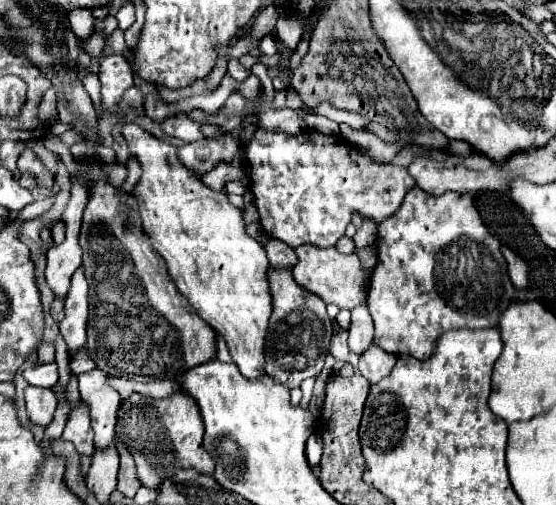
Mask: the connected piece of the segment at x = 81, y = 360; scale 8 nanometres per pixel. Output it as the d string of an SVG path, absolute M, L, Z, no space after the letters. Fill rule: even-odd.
M79 349L75 355L71 355L71 363L69 365L79 375L79 373L85 373L85 371L93 369L95 367L95 361L89 359L89 353L85 349Z

